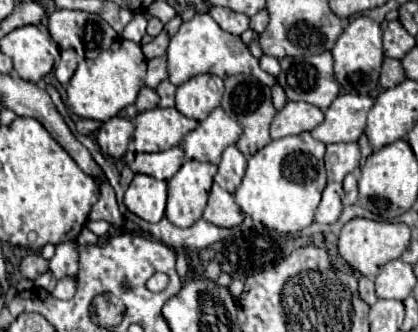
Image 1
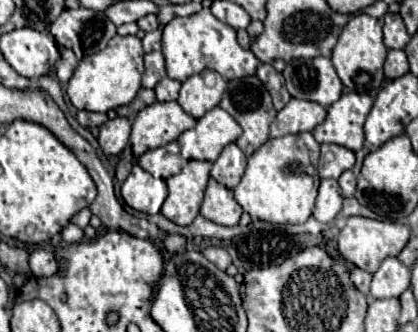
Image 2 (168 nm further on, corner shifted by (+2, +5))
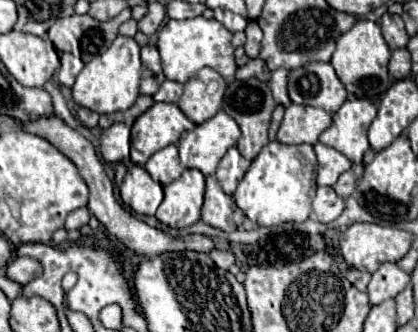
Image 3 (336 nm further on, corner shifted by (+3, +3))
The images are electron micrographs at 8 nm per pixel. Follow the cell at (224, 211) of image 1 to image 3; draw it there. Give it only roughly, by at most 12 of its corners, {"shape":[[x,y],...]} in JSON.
{"shape":[[208,175],[202,221],[234,231],[242,213],[234,199]]}

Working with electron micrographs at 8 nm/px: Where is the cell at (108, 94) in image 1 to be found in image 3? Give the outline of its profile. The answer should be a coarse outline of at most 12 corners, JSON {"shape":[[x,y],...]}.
{"shape":[[118,35],[78,73],[76,105],[130,109],[140,87],[140,45]]}

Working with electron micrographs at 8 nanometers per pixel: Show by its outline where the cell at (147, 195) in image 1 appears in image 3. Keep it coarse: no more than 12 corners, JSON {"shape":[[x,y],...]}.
{"shape":[[140,165],[120,185],[122,201],[138,215],[154,215],[162,185]]}

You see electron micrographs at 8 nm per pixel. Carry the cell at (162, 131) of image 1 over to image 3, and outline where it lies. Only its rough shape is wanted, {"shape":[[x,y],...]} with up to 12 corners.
{"shape":[[154,103],[132,125],[130,159],[178,143],[196,125],[174,103]]}

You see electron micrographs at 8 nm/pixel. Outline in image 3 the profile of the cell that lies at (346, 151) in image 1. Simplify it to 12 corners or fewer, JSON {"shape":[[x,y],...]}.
{"shape":[[316,143],[318,185],[334,185],[352,167],[332,147]]}

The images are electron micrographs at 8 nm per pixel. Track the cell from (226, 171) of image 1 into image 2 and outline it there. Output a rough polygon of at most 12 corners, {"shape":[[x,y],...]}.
{"shape":[[229,143],[213,163],[209,179],[233,191],[241,181],[245,153]]}

